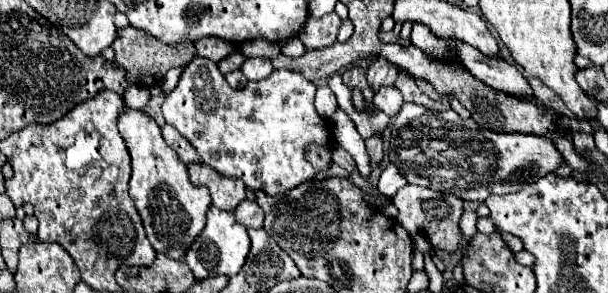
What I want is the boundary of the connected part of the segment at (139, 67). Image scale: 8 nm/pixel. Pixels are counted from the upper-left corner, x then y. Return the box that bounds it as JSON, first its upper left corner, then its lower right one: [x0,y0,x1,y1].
[110,26,196,88]

